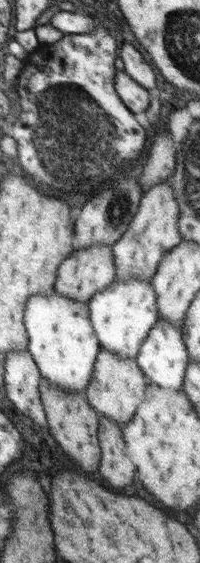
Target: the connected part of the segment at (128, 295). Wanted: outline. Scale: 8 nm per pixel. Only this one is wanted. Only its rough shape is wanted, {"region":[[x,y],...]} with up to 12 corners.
{"region":[[150,279],[89,298],[101,348],[133,359],[159,319]]}

